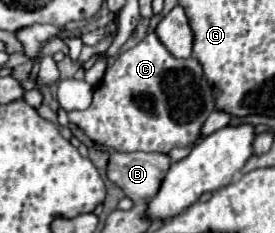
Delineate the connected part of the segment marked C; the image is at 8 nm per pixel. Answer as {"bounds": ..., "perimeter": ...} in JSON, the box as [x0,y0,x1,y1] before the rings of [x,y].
{"bounds":[69,32,215,152],"perimeter":[[[149,32],[135,48],[119,54],[105,72],[101,84],[95,88],[93,102],[85,110],[69,112],[69,122],[79,126],[91,140],[111,146],[115,152],[171,152],[173,148],[191,146],[201,138],[201,126],[215,110],[215,96],[211,84],[203,76],[203,68],[195,58],[179,60],[167,52],[155,32]]]}

